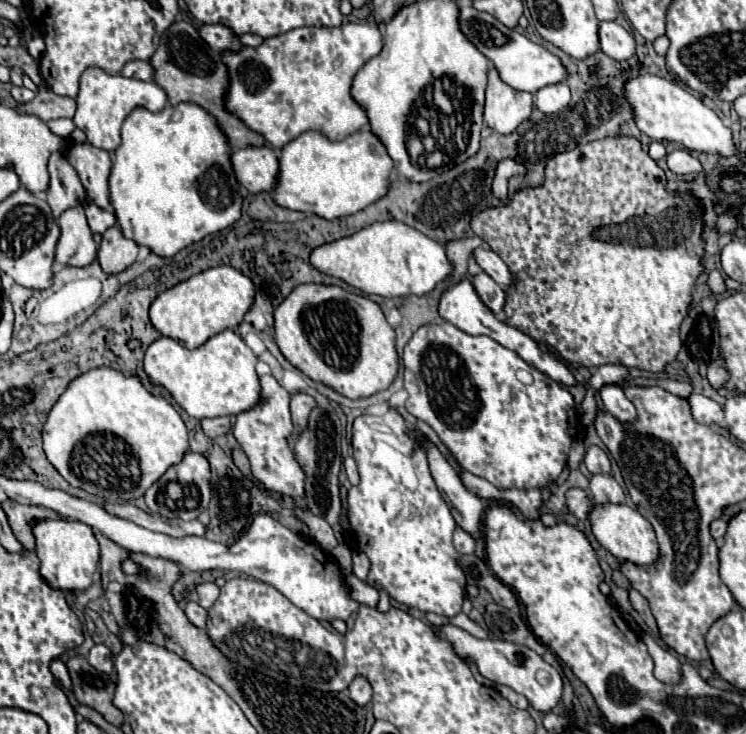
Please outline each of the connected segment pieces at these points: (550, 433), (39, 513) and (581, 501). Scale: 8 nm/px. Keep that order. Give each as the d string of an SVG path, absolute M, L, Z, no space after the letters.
M449 322L421 326L403 350L403 366L405 366L405 390L409 392L409 400L405 404L407 412L413 414L417 420L427 422L439 434L439 438L447 446L447 450L457 458L457 462L465 470L469 470L475 476L481 476L481 478L489 480L499 490L507 490L507 488L543 488L543 486L557 480L563 466L567 464L567 454L569 454L569 448L571 448L571 442L573 442L573 434L577 434L577 428L579 428L579 410L577 410L577 404L575 404L573 396L569 394L569 390L565 386L551 380L543 372L531 368L517 352L505 348L503 344L495 342L493 338L483 336L483 334L481 336L469 336L469 334L465 334L463 330L455 328Z
M5 500L1 502L1 508L7 514L9 526L15 534L15 538L23 544L25 550L35 550L35 538L33 538L33 524L35 520L41 518L59 518L59 514L51 512L49 508L39 508L39 506L25 506L15 500Z
M569 488L565 492L565 500L567 500L567 508L569 512L579 518L579 520L587 520L589 516L589 510L591 510L591 500L587 496L585 490L581 488Z

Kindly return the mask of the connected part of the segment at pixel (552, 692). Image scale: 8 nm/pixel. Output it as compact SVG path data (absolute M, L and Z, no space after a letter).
M443 626L439 628L439 634L447 640L451 640L455 652L463 656L463 660L475 660L479 672L495 682L495 684L505 684L525 696L529 700L529 706L537 712L549 712L555 706L561 704L561 694L563 694L563 678L561 674L547 664L537 652L529 650L527 646L505 642L505 640L477 640L469 632L457 628L457 626Z

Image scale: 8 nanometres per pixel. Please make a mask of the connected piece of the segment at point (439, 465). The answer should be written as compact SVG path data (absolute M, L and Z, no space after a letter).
M425 440L423 446L427 448L431 474L437 482L439 492L443 494L445 502L449 504L457 526L463 528L467 534L471 534L475 540L481 540L483 534L479 530L479 524L481 524L481 514L485 510L483 500L477 498L475 494L471 494L461 484L455 468L447 462L447 458L443 458L439 448L435 448L435 444L431 440Z

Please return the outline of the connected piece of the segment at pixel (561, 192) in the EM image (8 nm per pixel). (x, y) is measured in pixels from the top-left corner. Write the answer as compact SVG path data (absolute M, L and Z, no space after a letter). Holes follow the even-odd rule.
M627 136L603 138L603 140L595 140L595 142L577 146L565 154L557 154L553 160L549 160L545 166L545 184L543 186L521 190L513 196L513 200L509 204L499 206L499 208L489 208L487 212L473 216L473 220L471 220L473 232L479 238L483 238L495 254L499 254L503 258L503 262L511 268L511 272L515 276L513 286L507 288L507 304L505 304L507 324L515 324L515 328L523 328L523 332L527 332L529 336L535 336L535 340L539 340L541 344L553 346L559 352L559 356L563 356L563 360L567 360L569 364L575 364L575 366L593 368L593 366L603 366L603 364L625 364L629 368L635 366L635 368L643 368L649 372L655 372L655 368L657 368L657 372L661 372L665 368L665 364L673 362L679 352L679 324L683 322L683 316L687 314L687 310L691 306L691 292L693 292L695 280L703 274L701 232L703 232L705 208L689 192L669 194L665 190L665 184L667 184L665 172L657 166L657 162L653 162L641 150L639 140L627 138ZM599 230L601 230L601 240L605 238L605 242L617 242L617 244L635 242L635 246L655 246L655 248L597 248Z

